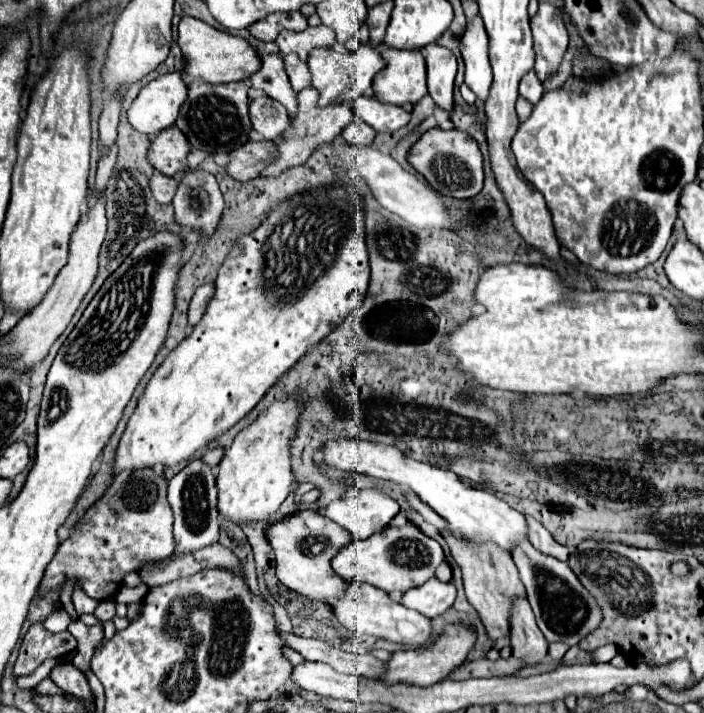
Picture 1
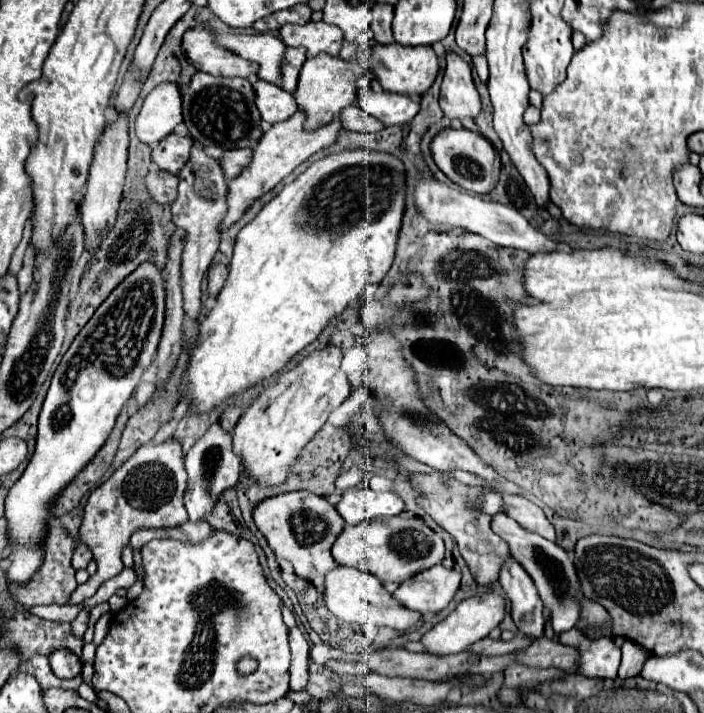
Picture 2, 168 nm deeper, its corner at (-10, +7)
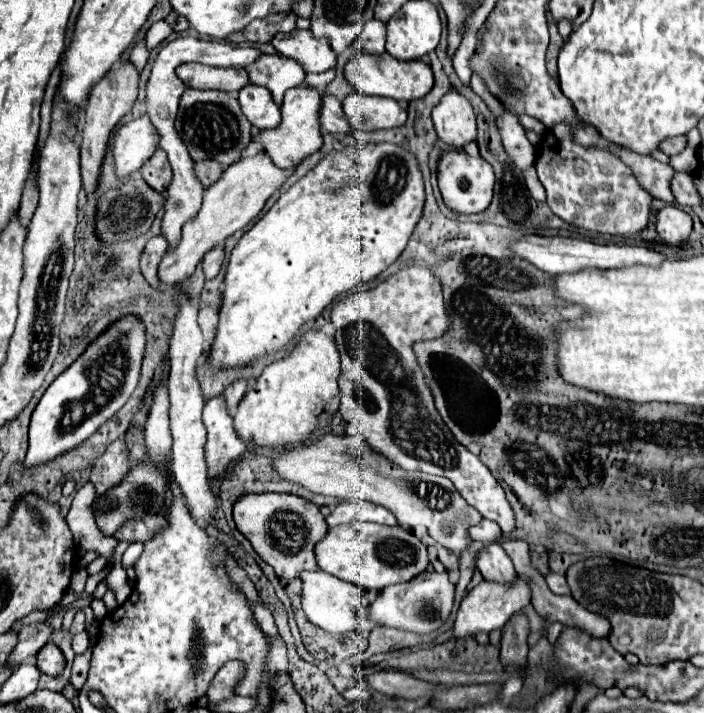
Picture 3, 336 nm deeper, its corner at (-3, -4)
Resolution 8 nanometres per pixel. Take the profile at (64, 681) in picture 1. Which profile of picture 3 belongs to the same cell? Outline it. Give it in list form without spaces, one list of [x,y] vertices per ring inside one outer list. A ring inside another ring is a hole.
[[[48,642],[48,644],[38,652],[36,658],[38,658],[38,668],[40,668],[40,672],[44,672],[44,674],[48,674],[48,676],[60,674],[60,672],[64,670],[64,664],[66,664],[62,650],[60,650],[58,646],[54,646],[54,642]]]

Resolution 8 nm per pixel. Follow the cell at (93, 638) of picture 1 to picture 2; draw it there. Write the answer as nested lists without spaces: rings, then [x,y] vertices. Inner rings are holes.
[[[55,523],[49,525],[49,535],[45,541],[45,561],[39,573],[31,579],[31,585],[25,587],[11,587],[13,597],[23,603],[25,607],[35,605],[67,605],[71,599],[71,593],[77,589],[75,581],[75,569],[71,567],[71,555],[73,555],[73,539],[67,535],[63,527],[57,527]]]

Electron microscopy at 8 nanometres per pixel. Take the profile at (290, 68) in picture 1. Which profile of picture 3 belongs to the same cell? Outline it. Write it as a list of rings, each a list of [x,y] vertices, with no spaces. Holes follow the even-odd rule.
[[[262,54],[252,68],[246,68],[250,82],[256,86],[264,86],[270,90],[274,102],[280,106],[284,92],[290,88],[296,88],[304,82],[304,70],[296,60],[284,58],[284,56],[268,56]]]

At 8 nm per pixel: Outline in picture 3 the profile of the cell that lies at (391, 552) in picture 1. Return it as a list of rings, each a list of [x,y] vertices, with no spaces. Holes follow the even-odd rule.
[[[352,522],[352,524],[340,524],[336,528],[330,528],[324,540],[316,544],[314,554],[320,570],[338,576],[340,580],[354,582],[362,590],[382,590],[384,586],[408,582],[420,572],[428,568],[428,552],[426,546],[406,528],[395,525],[385,525],[376,534],[364,534],[358,532],[365,522]]]

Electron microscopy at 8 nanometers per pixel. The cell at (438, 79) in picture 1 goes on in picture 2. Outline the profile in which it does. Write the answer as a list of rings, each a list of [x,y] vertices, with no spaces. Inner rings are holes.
[[[447,53],[439,103],[449,119],[473,119],[481,111],[479,93],[471,79],[471,67],[457,53]]]

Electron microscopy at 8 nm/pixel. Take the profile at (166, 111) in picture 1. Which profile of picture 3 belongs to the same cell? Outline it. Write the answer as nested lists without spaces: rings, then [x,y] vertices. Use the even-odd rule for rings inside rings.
[[[142,116],[120,126],[112,144],[114,174],[118,180],[140,170],[144,160],[148,160],[154,154],[154,150],[158,148],[156,136],[158,134],[148,116]]]

